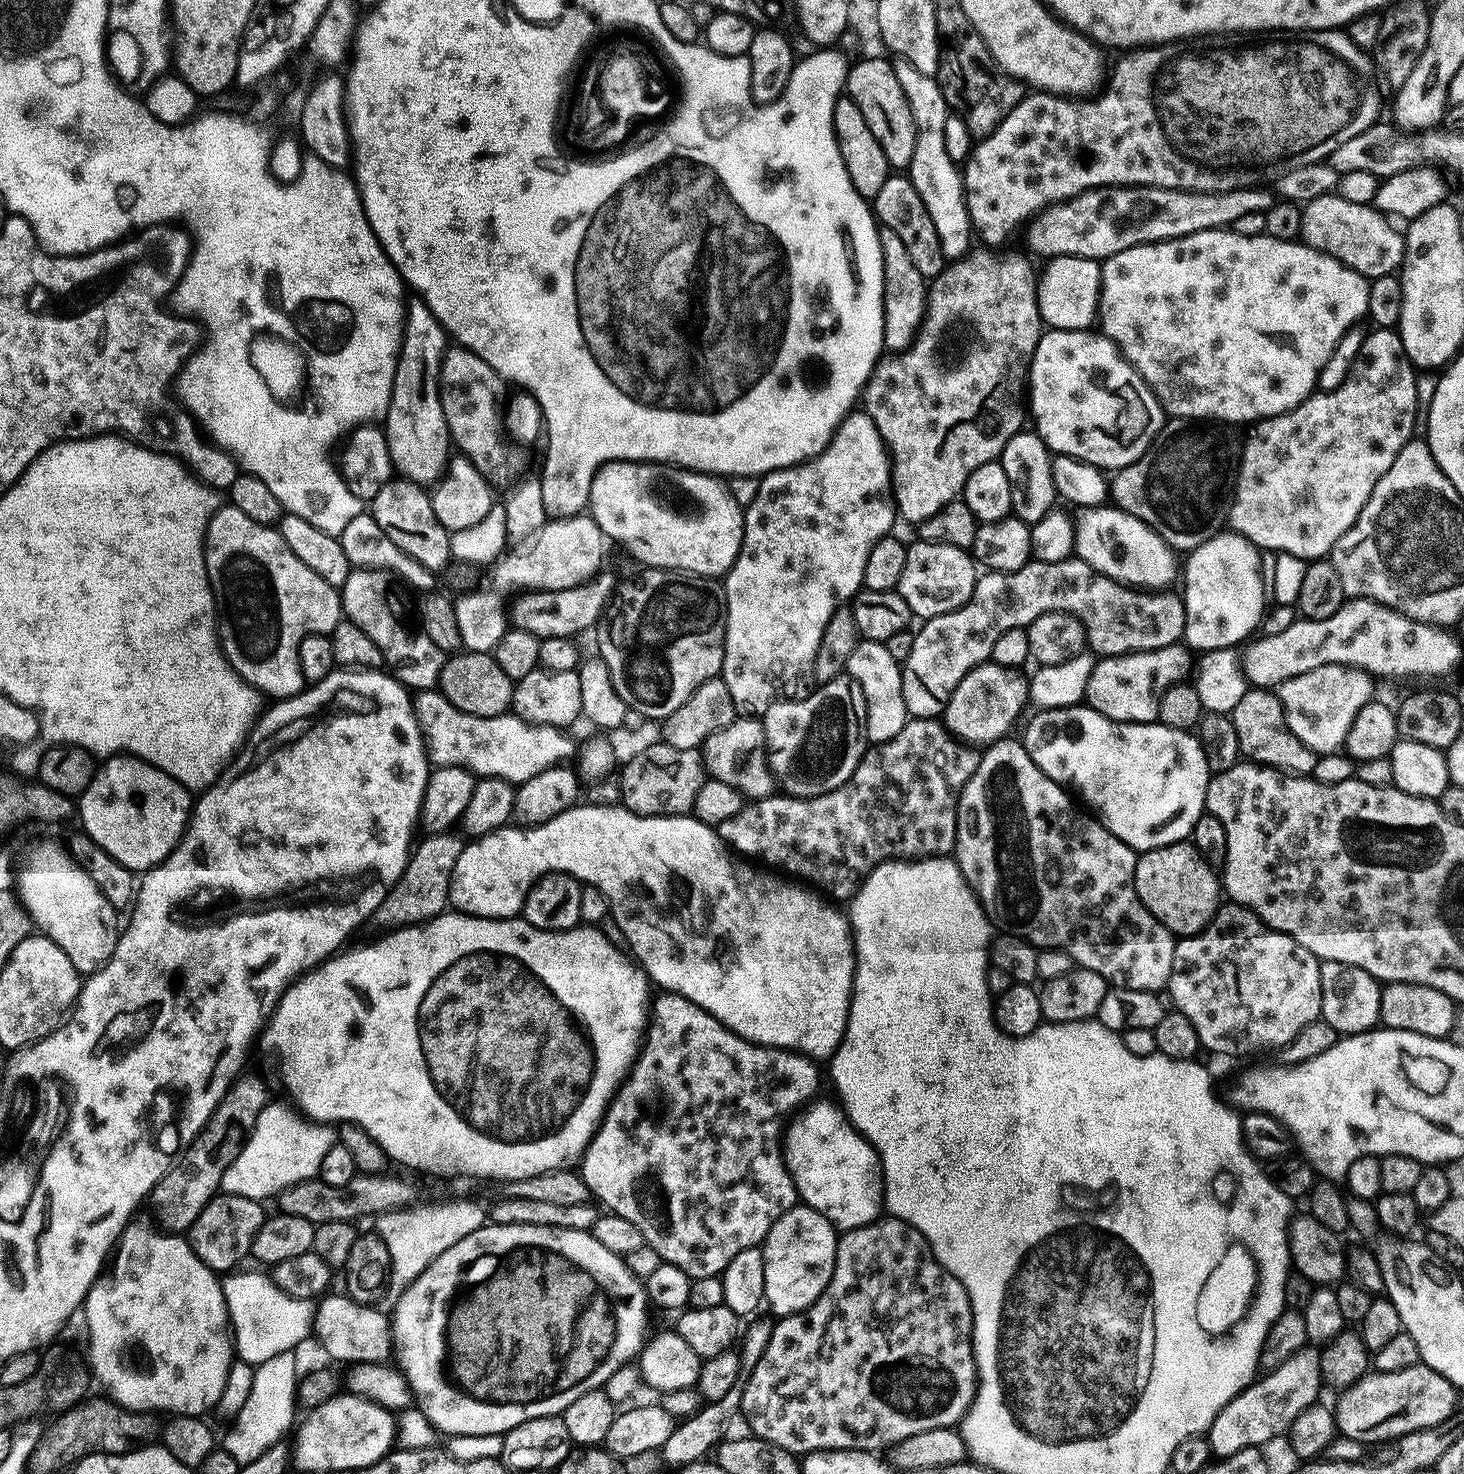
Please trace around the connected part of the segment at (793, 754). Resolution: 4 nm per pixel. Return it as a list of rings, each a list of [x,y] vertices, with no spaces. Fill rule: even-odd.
[[[847,674],[835,676],[830,682],[819,685],[817,692],[794,699],[783,698],[764,711],[764,743],[768,749],[768,762],[773,768],[783,791],[790,796],[817,796],[842,786],[860,764],[870,747],[866,734],[866,698],[862,686]]]

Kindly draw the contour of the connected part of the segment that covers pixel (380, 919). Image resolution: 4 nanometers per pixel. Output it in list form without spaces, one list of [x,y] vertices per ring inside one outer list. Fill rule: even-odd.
[[[455,831],[433,832],[425,835],[424,841],[415,845],[408,857],[408,865],[400,876],[400,881],[382,898],[374,914],[375,923],[389,924],[395,930],[403,926],[421,924],[439,916],[449,907],[452,891],[454,866],[462,854],[466,843],[465,837],[455,836]]]

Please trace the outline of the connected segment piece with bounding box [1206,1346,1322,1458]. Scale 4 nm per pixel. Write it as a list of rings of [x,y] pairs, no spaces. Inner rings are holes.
[[[1305,1346],[1273,1372],[1253,1379],[1244,1391],[1239,1392],[1214,1418],[1206,1433],[1211,1455],[1223,1458],[1238,1454],[1238,1450],[1260,1448],[1275,1436],[1283,1437],[1288,1427],[1311,1404],[1317,1403],[1316,1396],[1322,1389],[1320,1379],[1320,1352],[1315,1347]]]

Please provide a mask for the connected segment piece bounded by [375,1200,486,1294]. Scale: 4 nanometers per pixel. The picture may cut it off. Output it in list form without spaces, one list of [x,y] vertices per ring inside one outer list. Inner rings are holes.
[[[462,1200],[454,1204],[434,1204],[430,1208],[416,1209],[414,1206],[409,1210],[387,1212],[379,1217],[375,1221],[375,1231],[392,1259],[390,1288],[396,1294],[402,1293],[417,1280],[422,1270],[426,1270],[426,1266],[430,1266],[430,1262],[434,1262],[434,1258],[438,1258],[438,1254],[450,1250],[454,1242],[466,1238],[466,1234],[474,1234],[474,1230],[483,1228],[485,1223],[485,1209],[483,1212],[478,1205]]]

